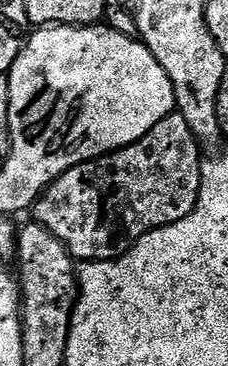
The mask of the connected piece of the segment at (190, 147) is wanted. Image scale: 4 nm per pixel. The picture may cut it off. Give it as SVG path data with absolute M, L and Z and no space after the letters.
M178 112L170 113L162 120L158 120L158 124L154 124L154 128L150 128L150 132L146 132L146 136L142 136L142 140L138 140L129 146L123 146L112 154L104 155L103 158L94 158L90 162L83 162L80 166L70 168L55 182L50 183L36 200L34 207L35 221L42 228L49 230L68 249L68 253L72 255L73 259L79 260L81 263L107 262L113 258L118 258L121 254L126 253L132 247L132 244L146 232L174 224L178 220L182 220L182 216L190 216L200 191L200 167L202 165L200 150L202 151L201 143L194 136L194 132L190 132L190 124L186 124L186 116L182 116Z

